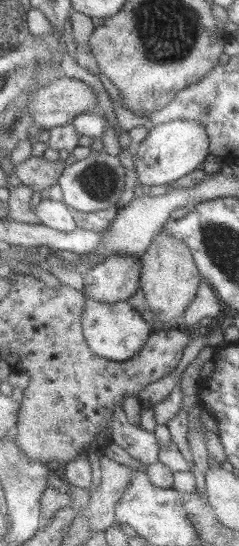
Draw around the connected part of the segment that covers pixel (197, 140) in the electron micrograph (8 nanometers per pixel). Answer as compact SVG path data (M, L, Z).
M172 119L153 124L147 129L147 134L141 142L132 149L137 184L141 184L145 189L151 185L164 185L200 168L200 164L209 153L208 143L207 132L196 121Z

